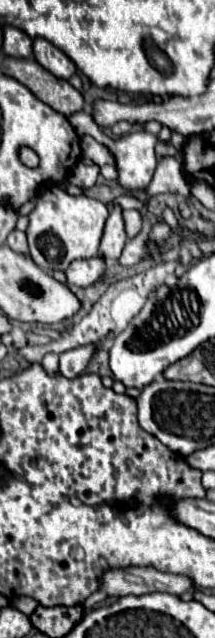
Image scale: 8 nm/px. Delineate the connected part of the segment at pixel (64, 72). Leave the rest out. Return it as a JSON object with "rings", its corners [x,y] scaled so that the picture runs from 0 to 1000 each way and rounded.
{"rings":[[[158,61],[158,92],[270,124],[326,124],[353,114],[353,102],[270,74],[214,61]]]}

